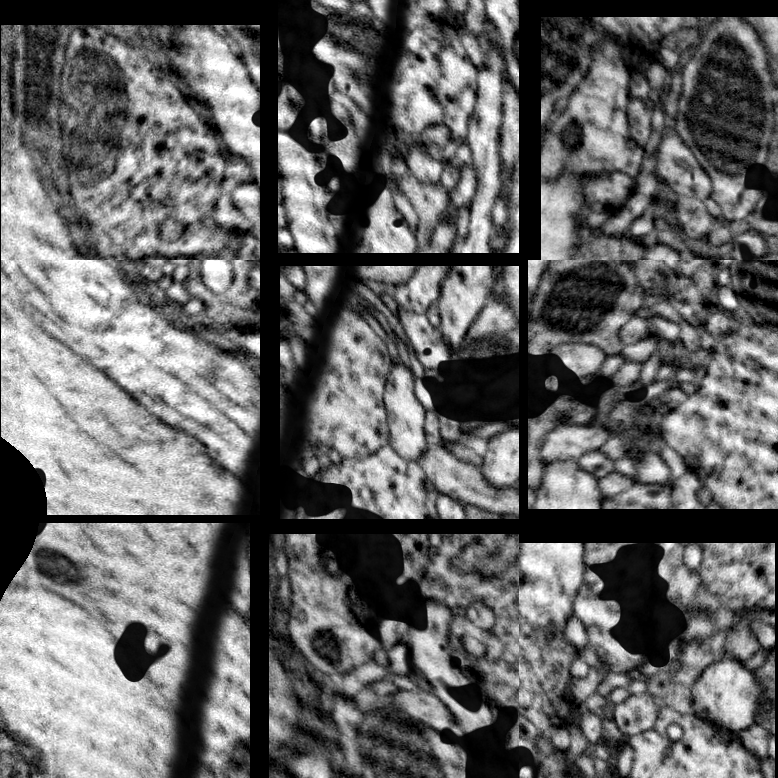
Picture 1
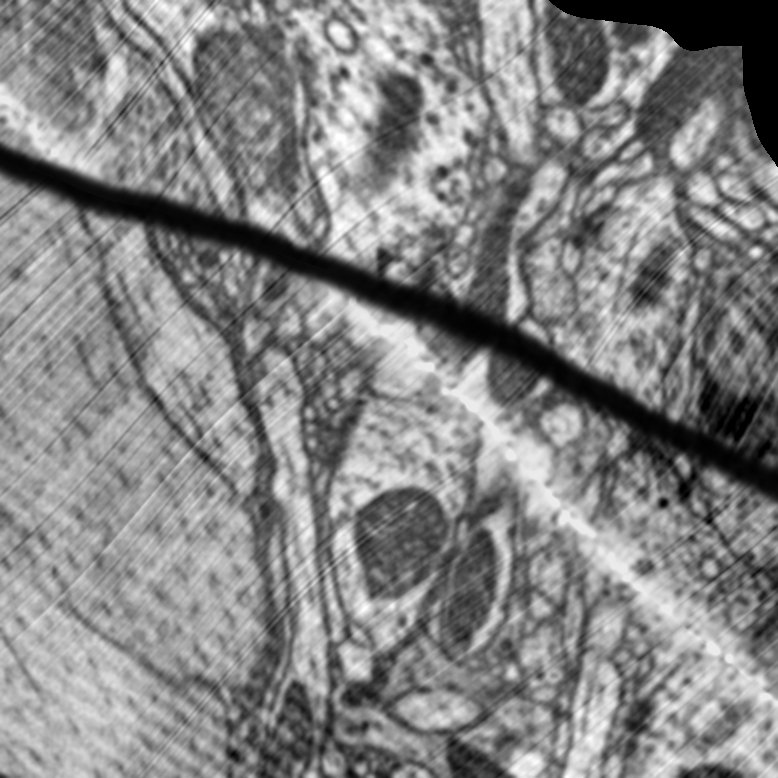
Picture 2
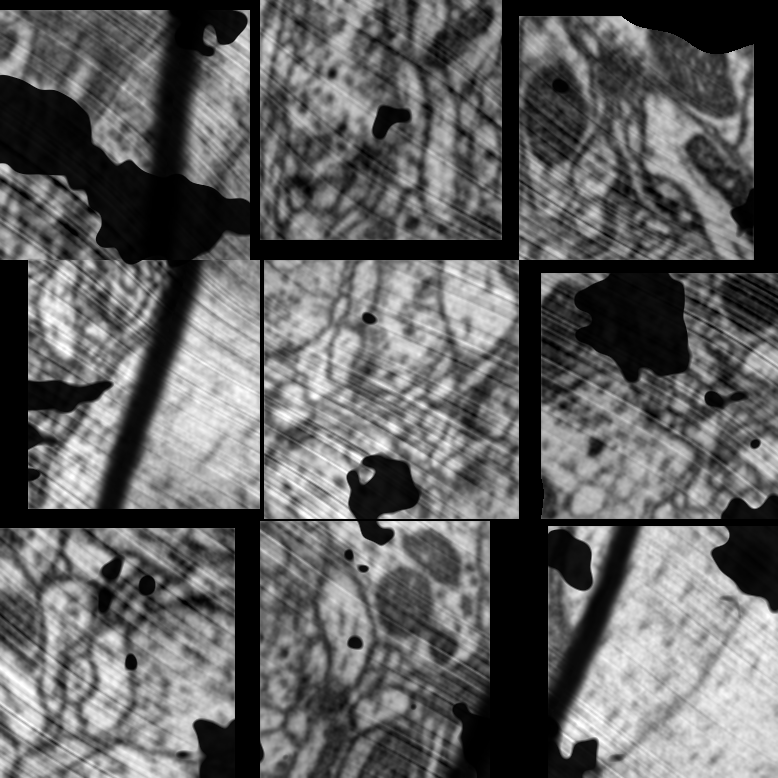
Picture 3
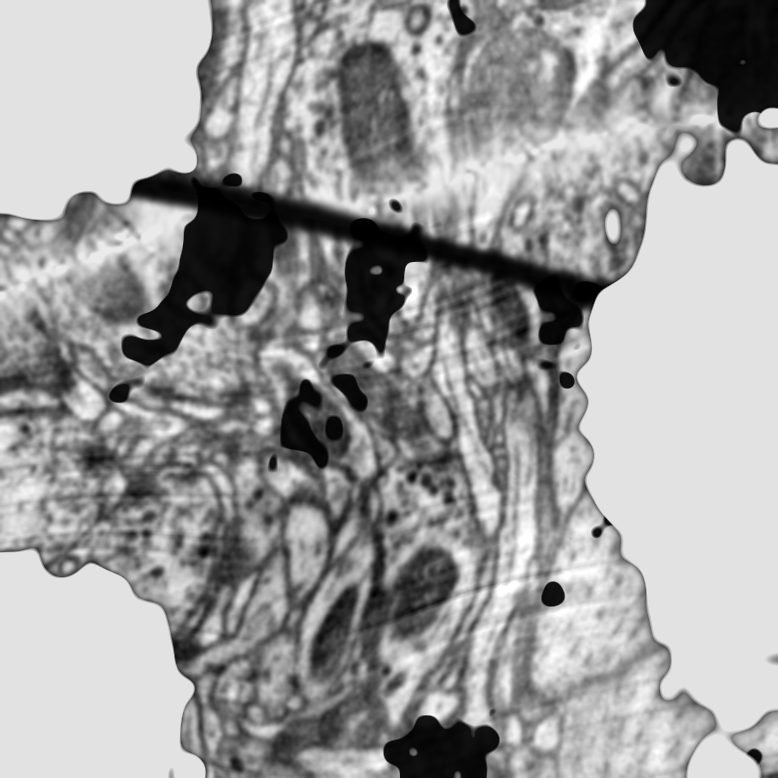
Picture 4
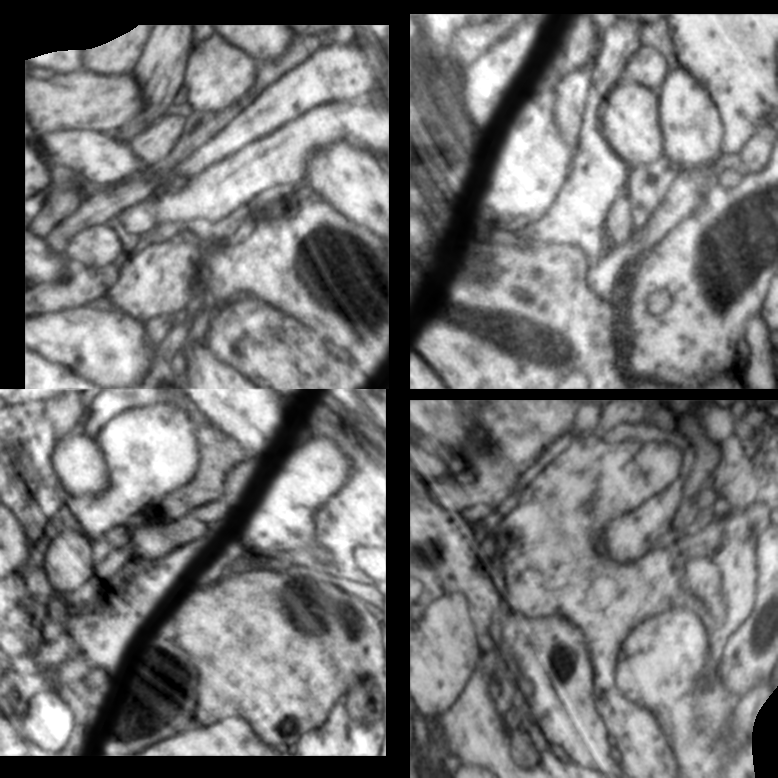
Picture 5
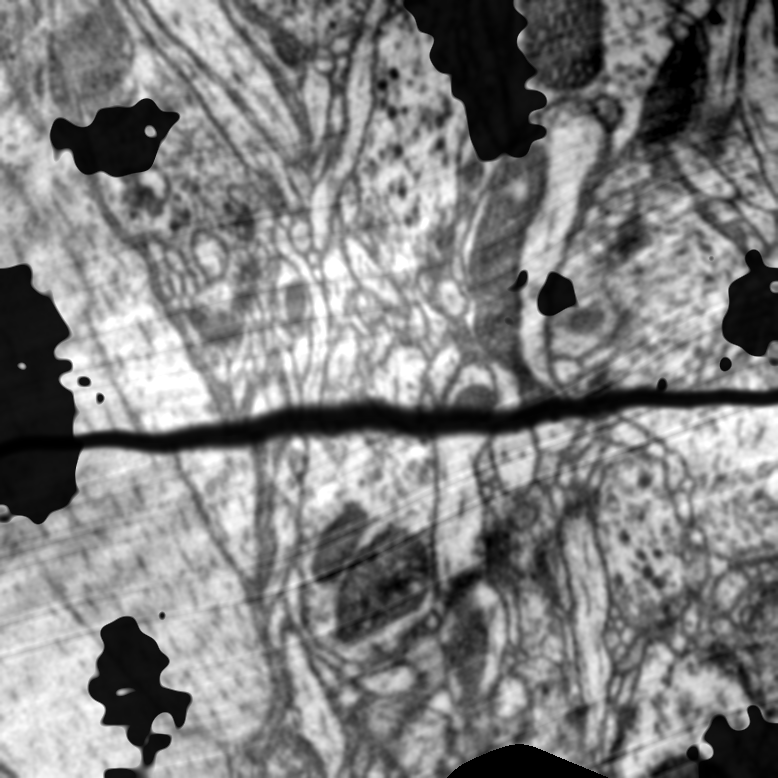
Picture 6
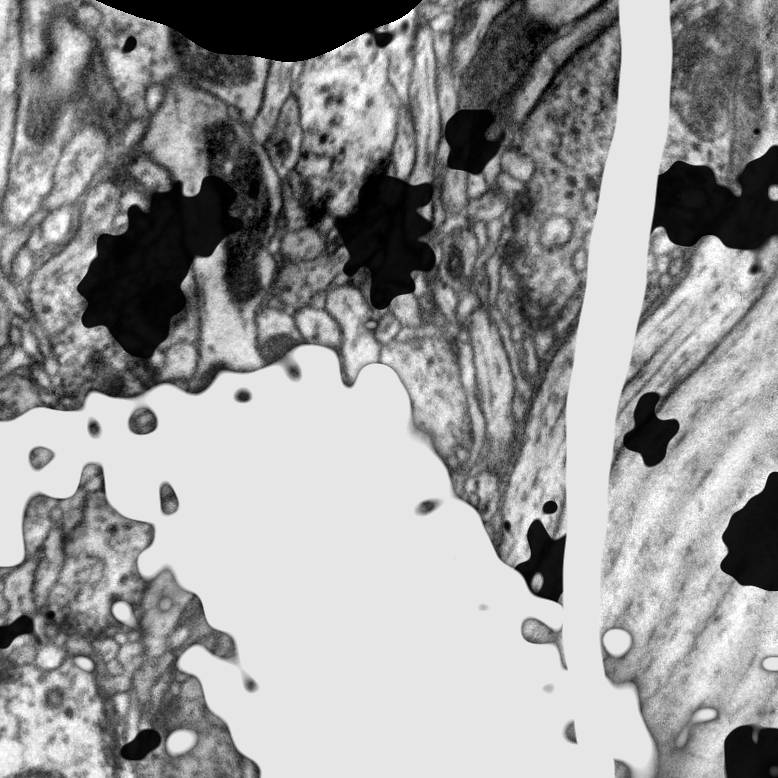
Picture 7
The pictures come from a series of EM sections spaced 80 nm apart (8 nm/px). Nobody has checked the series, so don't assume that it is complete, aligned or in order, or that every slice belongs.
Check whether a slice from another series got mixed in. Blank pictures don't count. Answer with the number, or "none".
5

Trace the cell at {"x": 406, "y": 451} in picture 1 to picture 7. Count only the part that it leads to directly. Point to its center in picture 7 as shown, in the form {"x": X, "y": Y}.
{"x": 358, "y": 351}

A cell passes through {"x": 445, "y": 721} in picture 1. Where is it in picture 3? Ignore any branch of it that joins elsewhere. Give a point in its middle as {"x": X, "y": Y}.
{"x": 382, "y": 705}

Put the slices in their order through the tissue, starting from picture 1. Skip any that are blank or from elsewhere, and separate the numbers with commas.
1, 3, 7, 6, 2, 4

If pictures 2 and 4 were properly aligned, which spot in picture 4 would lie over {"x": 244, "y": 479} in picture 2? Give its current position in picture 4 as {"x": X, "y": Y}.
{"x": 555, "y": 518}

